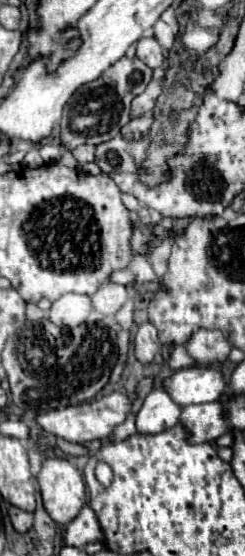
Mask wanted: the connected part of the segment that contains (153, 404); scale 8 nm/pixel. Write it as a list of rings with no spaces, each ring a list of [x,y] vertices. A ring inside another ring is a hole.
[[[155,388],[147,394],[143,408],[137,414],[137,430],[143,434],[159,434],[179,422],[181,406],[175,404],[165,388]]]

